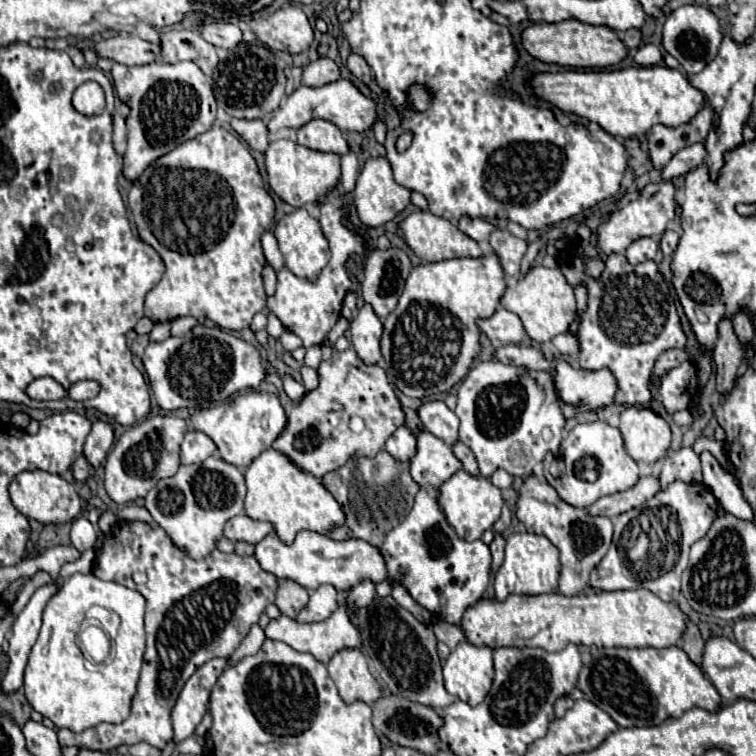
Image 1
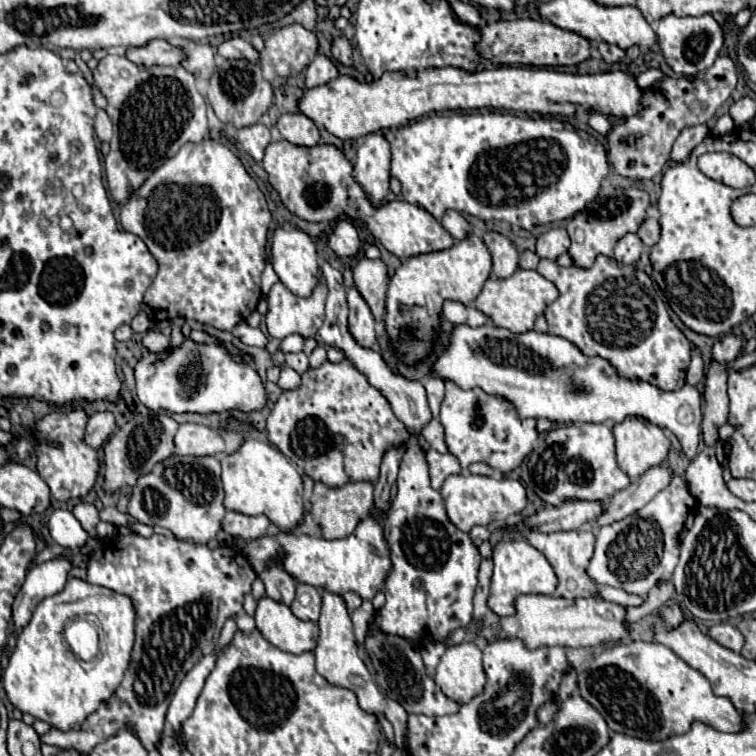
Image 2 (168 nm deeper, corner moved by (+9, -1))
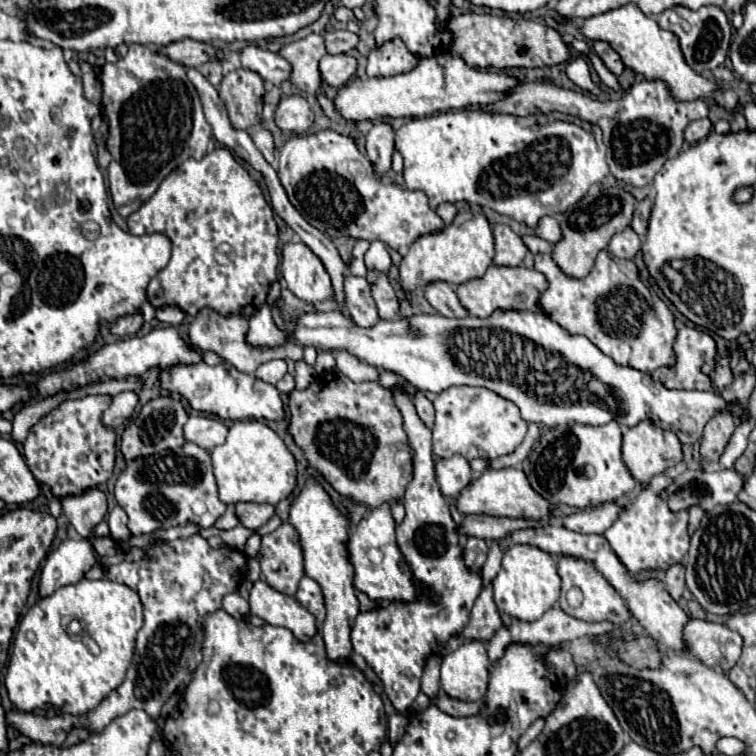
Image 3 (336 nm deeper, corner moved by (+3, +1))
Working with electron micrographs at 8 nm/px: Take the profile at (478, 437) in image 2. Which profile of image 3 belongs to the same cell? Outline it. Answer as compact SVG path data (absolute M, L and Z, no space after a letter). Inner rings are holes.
M449 388L437 396L433 406L437 412L433 426L433 454L439 458L451 458L453 454L461 454L465 460L497 460L511 454L527 434L527 422L521 418L519 408L487 388Z

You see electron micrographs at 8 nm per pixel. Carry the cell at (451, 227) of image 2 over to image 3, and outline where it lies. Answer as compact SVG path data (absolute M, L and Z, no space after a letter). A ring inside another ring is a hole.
M439 204L437 206L437 214L441 216L441 220L451 226L451 222L455 220L455 214L457 214L457 208L453 204Z

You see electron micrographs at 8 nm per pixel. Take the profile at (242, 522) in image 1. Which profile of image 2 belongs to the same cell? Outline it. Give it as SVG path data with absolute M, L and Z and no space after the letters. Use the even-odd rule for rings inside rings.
M227 512L223 518L223 530L243 540L255 540L269 528L267 516L247 516L241 512Z

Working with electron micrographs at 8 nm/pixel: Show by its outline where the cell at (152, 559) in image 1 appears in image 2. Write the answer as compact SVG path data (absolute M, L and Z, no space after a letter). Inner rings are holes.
M133 532L121 538L103 540L89 556L87 580L127 594L135 602L137 618L131 662L113 696L101 702L101 706L85 718L79 730L63 732L51 728L47 734L39 736L41 742L57 748L91 752L101 740L113 736L121 724L133 724L143 746L147 750L157 748L165 712L177 686L199 662L199 656L213 652L225 620L243 610L243 598L251 592L255 576L245 554L231 546L211 550L207 544L173 540L161 534L141 538Z

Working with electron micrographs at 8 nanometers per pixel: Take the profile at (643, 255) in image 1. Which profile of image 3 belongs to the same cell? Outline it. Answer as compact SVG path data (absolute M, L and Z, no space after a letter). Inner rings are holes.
M625 228L623 232L613 236L613 240L609 242L607 250L615 258L627 258L627 260L631 260L641 250L641 240L639 240L639 236L631 228Z

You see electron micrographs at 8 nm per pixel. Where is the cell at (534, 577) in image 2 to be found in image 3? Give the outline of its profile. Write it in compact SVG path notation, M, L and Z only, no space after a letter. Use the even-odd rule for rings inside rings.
M515 544L503 552L503 562L499 574L493 578L495 604L499 612L509 614L517 620L539 620L549 608L553 608L559 600L561 578L557 574L557 562L551 554L535 548Z

